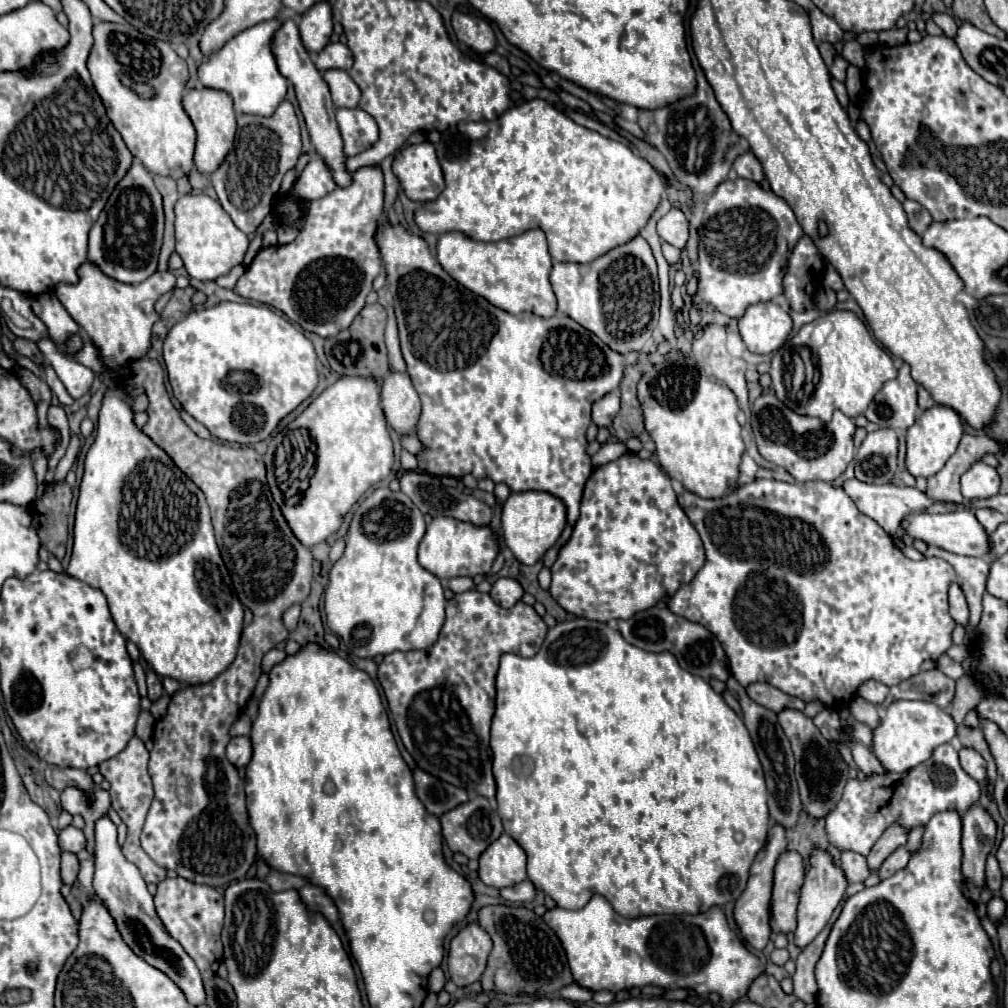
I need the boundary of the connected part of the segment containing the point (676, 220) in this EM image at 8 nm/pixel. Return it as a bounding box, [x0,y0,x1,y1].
[657,208,689,248]

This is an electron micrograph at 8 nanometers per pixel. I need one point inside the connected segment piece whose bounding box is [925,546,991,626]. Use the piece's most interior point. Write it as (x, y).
(971, 574)

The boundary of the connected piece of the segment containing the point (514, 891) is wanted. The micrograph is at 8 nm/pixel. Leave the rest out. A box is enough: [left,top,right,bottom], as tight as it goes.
[501,880,537,902]

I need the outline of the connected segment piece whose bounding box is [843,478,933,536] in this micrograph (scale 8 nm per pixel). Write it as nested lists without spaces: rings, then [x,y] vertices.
[[[857,478],[845,480],[843,482],[843,490],[847,492],[847,496],[853,500],[853,504],[857,504],[857,510],[867,514],[869,518],[873,518],[889,536],[895,536],[901,530],[901,520],[911,514],[911,512],[921,512],[923,508],[927,508],[929,504],[933,504],[931,498],[927,498],[921,490],[911,488],[911,486],[895,486],[895,484],[867,484],[861,482]]]

